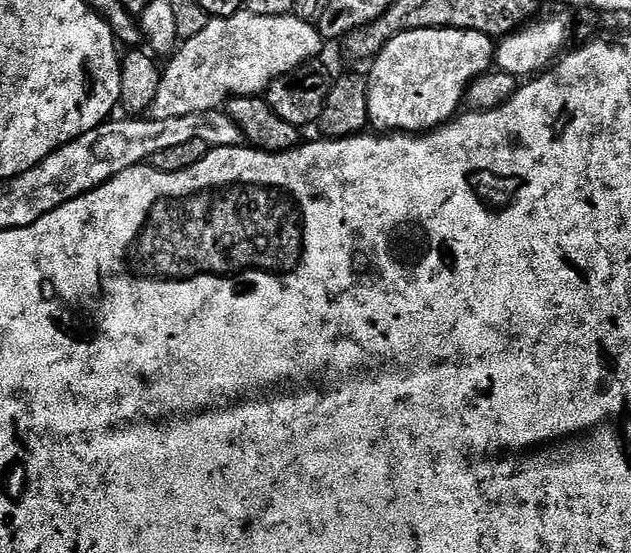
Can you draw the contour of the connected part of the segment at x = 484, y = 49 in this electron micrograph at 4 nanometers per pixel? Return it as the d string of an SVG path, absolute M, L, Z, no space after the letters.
M410 30L393 36L382 52L375 55L370 63L371 71L365 74L368 123L379 132L418 136L450 122L460 109L468 84L477 75L492 69L495 47L489 36L468 30Z

